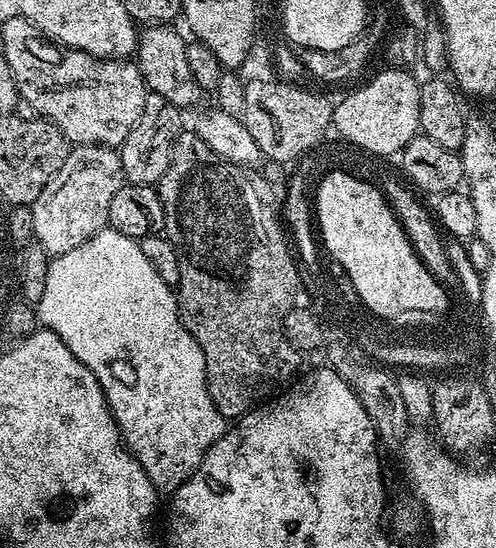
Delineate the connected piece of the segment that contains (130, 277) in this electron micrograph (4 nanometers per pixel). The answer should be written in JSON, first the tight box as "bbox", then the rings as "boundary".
{"bbox":[38,227,226,495],"boundary":[[[105,227],[101,233],[95,233],[82,247],[74,247],[74,251],[66,251],[62,255],[52,257],[48,263],[48,274],[46,275],[46,291],[42,291],[42,299],[38,303],[38,321],[43,328],[51,329],[53,333],[59,335],[62,343],[70,347],[70,351],[98,379],[102,391],[108,400],[108,406],[112,412],[112,417],[116,420],[116,426],[120,428],[120,435],[124,439],[124,444],[129,453],[136,458],[136,461],[146,471],[152,486],[161,494],[171,495],[176,492],[186,479],[200,464],[208,453],[208,448],[223,437],[226,432],[226,419],[216,410],[214,403],[208,394],[208,376],[206,375],[206,359],[203,351],[198,347],[198,343],[186,331],[186,327],[180,322],[180,306],[177,294],[173,286],[162,283],[162,275],[150,267],[150,262],[146,260],[146,255],[142,255],[142,247],[139,240],[134,237],[122,235],[117,229]]]}

